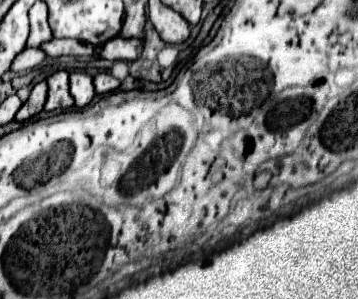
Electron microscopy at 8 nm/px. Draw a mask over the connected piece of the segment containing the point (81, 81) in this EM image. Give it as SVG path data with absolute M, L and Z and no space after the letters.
M70 73L70 93L72 93L78 109L88 107L92 103L92 99L96 97L92 77L88 73Z

